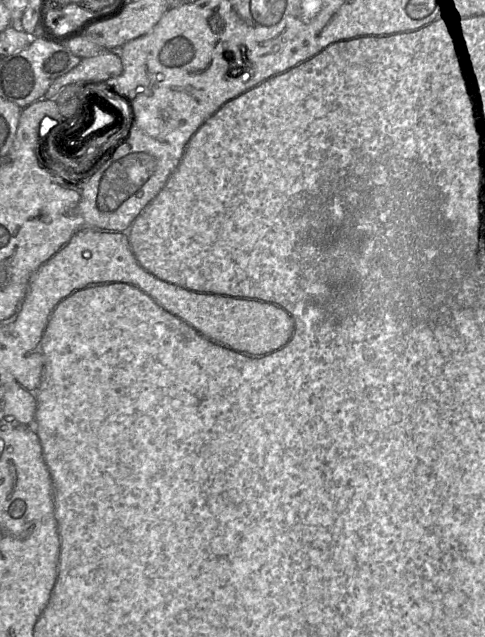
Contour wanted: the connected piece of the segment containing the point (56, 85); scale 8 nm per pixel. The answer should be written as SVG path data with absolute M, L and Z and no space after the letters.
M102 51L99 54L83 58L79 65L73 68L65 75L57 78L48 88L44 98L54 100L55 97L64 89L66 86L72 84L94 84L94 83L105 83L108 80L118 77L123 72L122 60L119 56L118 51Z

